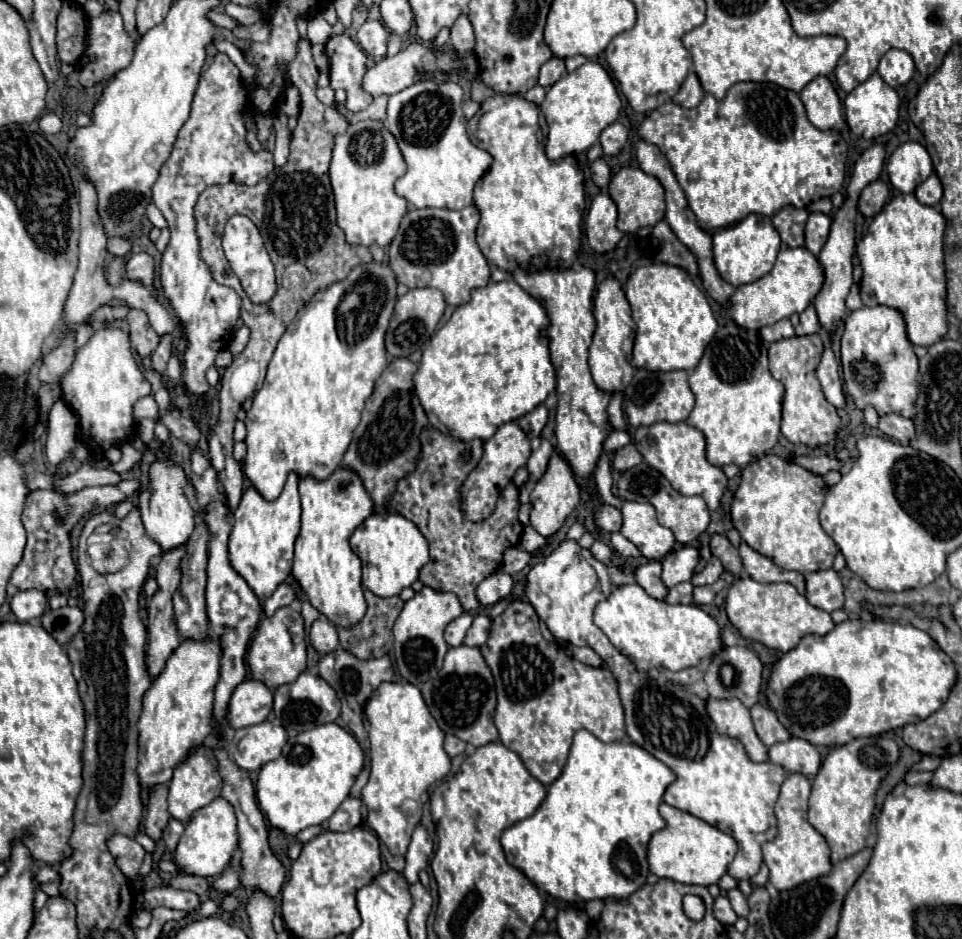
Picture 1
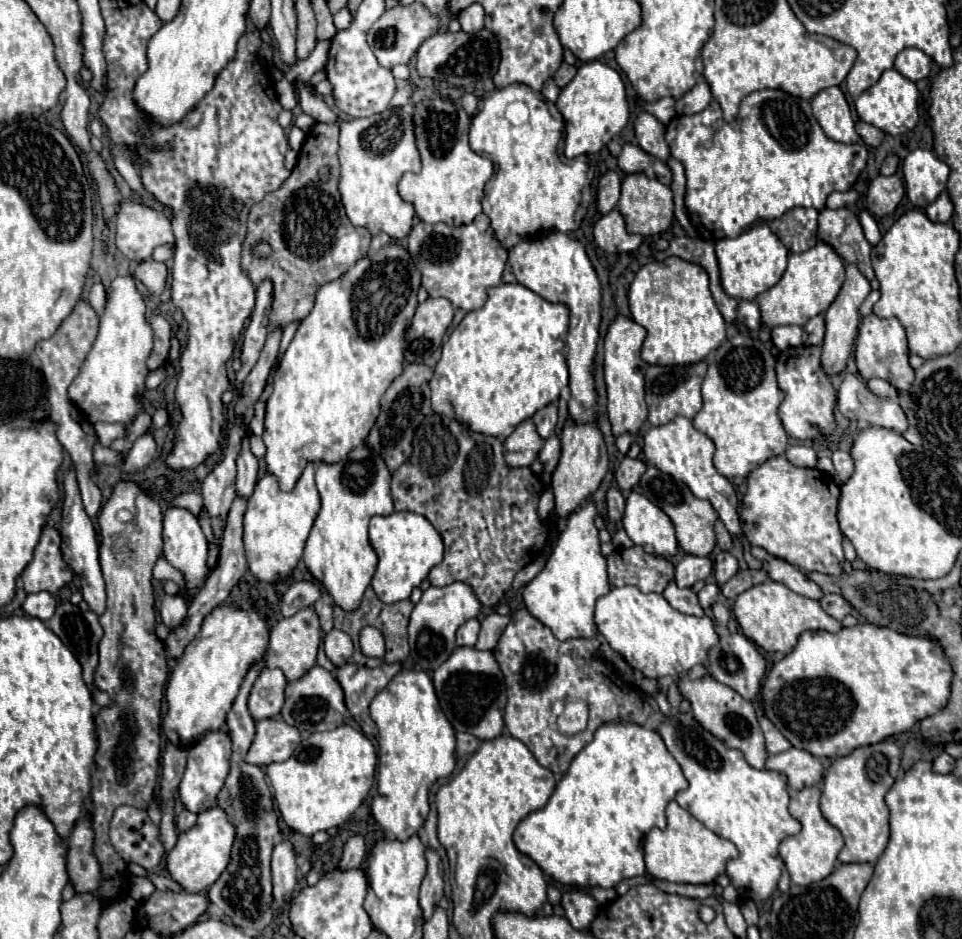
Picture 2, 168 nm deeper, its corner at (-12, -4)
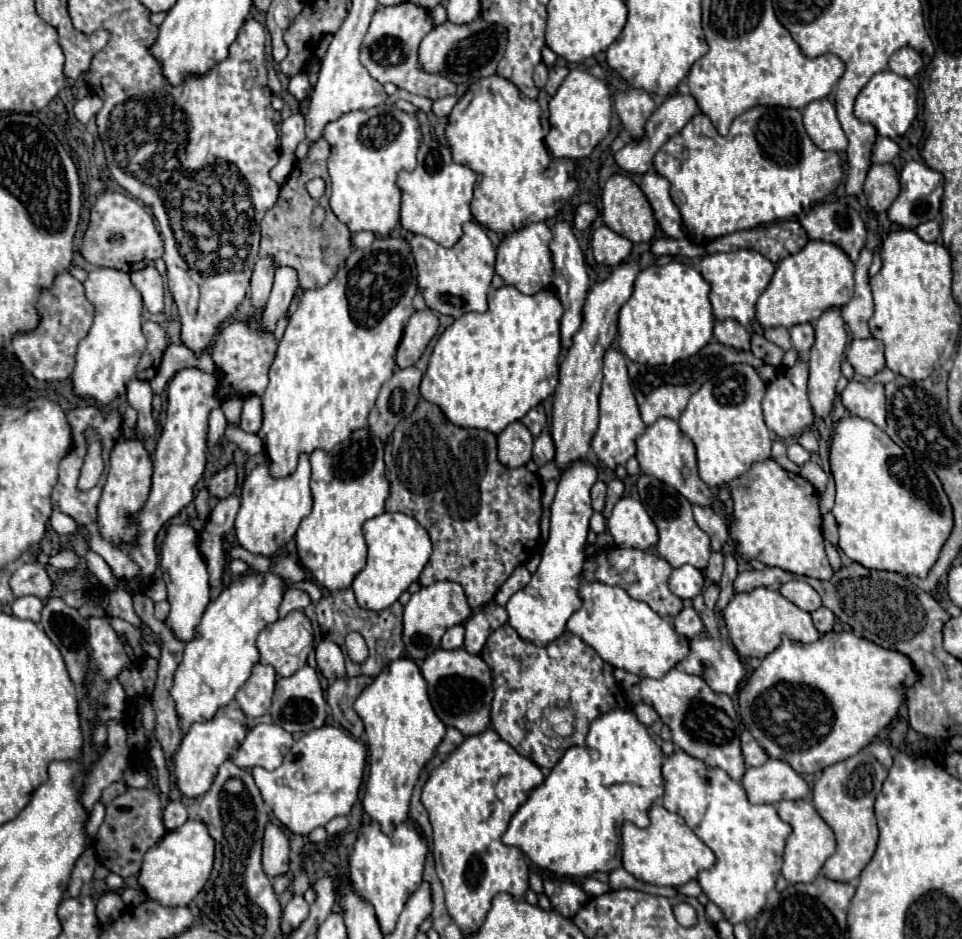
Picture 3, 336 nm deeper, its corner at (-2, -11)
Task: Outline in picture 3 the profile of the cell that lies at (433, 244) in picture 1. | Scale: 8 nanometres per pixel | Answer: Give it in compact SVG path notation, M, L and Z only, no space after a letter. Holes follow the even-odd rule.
M475 221L465 223L463 237L459 239L457 245L449 249L437 245L435 241L423 235L413 235L409 243L413 247L419 271L419 291L423 293L423 299L431 311L451 315L455 319L471 311L477 313L487 311L487 293L491 287L491 279L495 275L495 249L479 223Z

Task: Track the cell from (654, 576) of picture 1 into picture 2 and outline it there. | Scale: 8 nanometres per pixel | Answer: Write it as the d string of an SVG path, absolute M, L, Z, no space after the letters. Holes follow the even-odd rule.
M673 580L667 584L665 592L663 592L663 598L679 612L683 614L691 614L691 616L701 616L703 610L697 602L697 594L691 590L691 588L679 588Z

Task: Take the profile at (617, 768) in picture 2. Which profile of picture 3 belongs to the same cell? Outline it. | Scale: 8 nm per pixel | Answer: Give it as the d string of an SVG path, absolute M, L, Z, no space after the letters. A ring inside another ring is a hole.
M613 709L605 715L599 715L589 727L585 745L569 747L559 763L551 769L549 777L527 795L527 801L511 817L503 843L519 847L537 867L545 867L565 877L585 877L595 871L609 873L611 869L621 867L621 859L617 857L621 855L621 823L631 821L637 827L649 825L647 811L651 803L663 795L661 763L663 751L647 733L647 727L639 723L633 711Z

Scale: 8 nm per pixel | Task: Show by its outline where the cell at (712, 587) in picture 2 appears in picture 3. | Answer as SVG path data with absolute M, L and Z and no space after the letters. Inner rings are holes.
M711 583L705 591L703 591L703 597L705 597L705 605L709 607L709 609L713 609L715 607L715 603L717 603L717 599L719 599L719 585L717 583Z

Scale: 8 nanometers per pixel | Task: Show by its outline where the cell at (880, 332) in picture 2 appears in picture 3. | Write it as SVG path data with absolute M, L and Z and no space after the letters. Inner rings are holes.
M853 339L847 349L847 361L853 365L855 373L873 377L885 367L883 343L877 339Z

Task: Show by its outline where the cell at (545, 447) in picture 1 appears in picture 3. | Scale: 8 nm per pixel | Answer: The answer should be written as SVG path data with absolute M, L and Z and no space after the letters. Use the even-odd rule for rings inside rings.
M543 431L537 439L535 439L535 449L533 449L533 461L541 467L547 461L551 461L555 457L555 443L551 439L549 431Z

